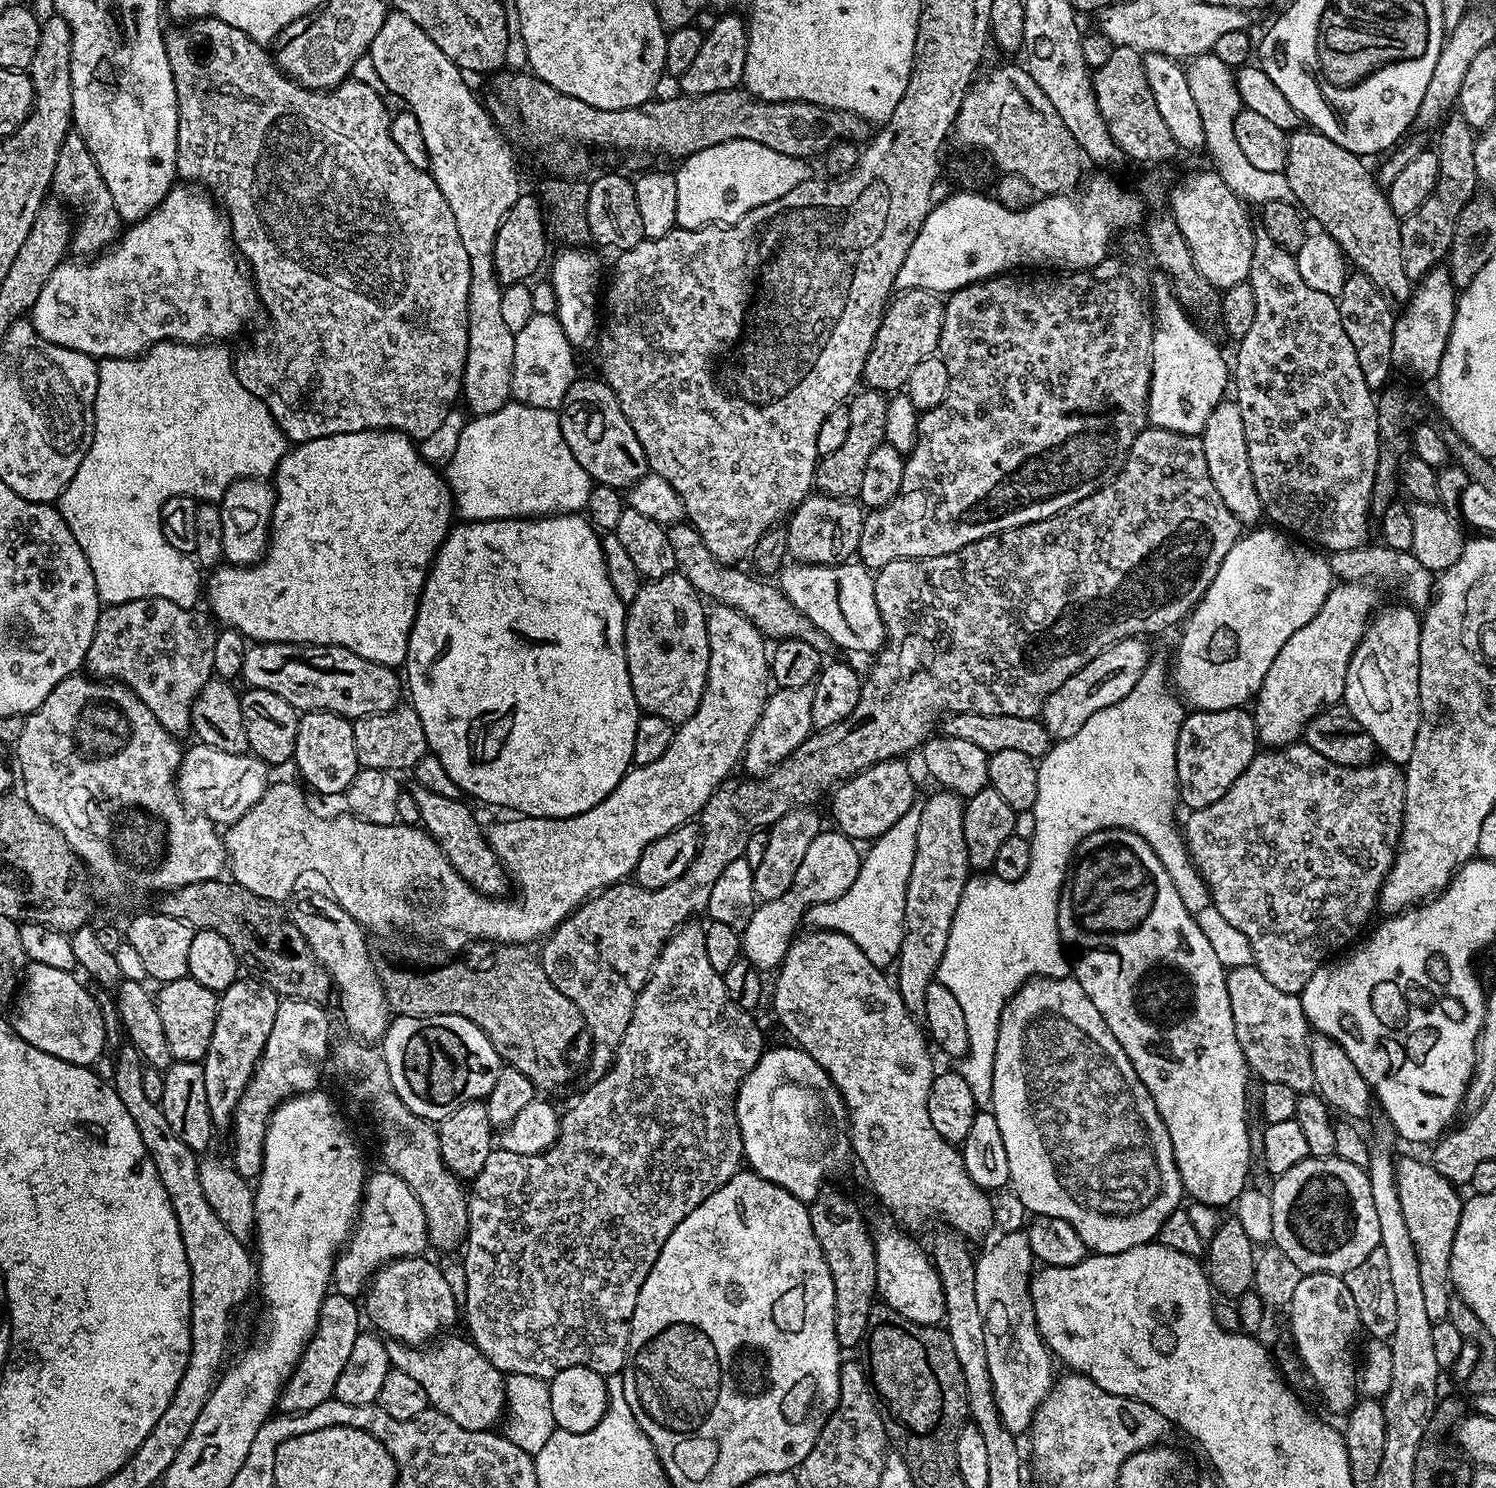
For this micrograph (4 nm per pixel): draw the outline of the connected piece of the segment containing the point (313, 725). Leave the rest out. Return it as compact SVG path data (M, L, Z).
M305 712L300 716L298 736L294 746L294 765L300 771L299 779L309 789L324 796L344 794L356 773L361 770L358 754L354 750L354 730L352 721L333 712Z

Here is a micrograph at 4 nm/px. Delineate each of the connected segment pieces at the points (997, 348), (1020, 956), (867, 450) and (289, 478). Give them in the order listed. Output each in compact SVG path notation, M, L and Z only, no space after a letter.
M1106 258L1098 266L1082 272L1070 272L1067 274L1001 274L999 276L992 276L989 280L978 281L977 284L967 284L964 288L960 288L957 292L951 293L947 297L944 306L944 325L942 326L942 334L940 335L938 355L941 360L946 362L946 374L950 374L948 393L946 394L946 398L942 398L942 402L938 406L925 408L919 413L916 422L916 445L912 447L911 452L907 453L904 462L904 473L902 474L902 486L898 490L896 497L886 506L871 509L865 515L858 553L859 563L863 564L865 568L878 570L882 566L886 566L886 562L925 560L931 556L945 556L951 552L956 552L962 546L973 544L987 536L997 536L999 532L1005 532L1023 524L1033 524L1039 520L1057 516L1059 512L1064 512L1070 506L1082 502L1082 498L1094 494L1098 489L1103 488L1105 484L1110 483L1119 474L1121 466L1128 463L1130 446L1134 446L1134 438L1142 435L1148 418L1148 387L1150 386L1150 378L1152 377L1152 334L1154 331L1154 320L1146 304L1146 309L1144 309L1143 302L1136 297L1136 292L1132 289L1131 282L1124 277L1124 272L1120 269L1119 262L1112 259Z
M1156 658L1149 659L1142 678L1138 678L1138 686L1134 686L1134 690L1130 690L1130 694L1126 694L1126 698L1122 698L1122 702L1114 702L1114 706L1106 706L1106 710L1098 710L1098 714L1086 718L1086 726L1082 726L1082 730L1078 730L1078 734L1074 734L1065 740L1055 741L1049 747L1048 753L1039 761L1038 798L1031 810L1036 821L1034 822L1034 838L1030 842L1032 845L1030 866L1026 870L1026 874L1022 874L1022 878L1017 880L1003 880L995 874L969 875L966 886L962 890L962 898L958 898L958 910L954 910L954 922L950 922L950 939L946 941L946 954L942 954L942 962L940 963L940 969L936 971L935 979L942 986L946 986L946 990L950 990L950 994L954 994L954 998L958 998L959 1004L962 1005L962 1014L966 1014L966 1034L970 1034L970 1042L968 1043L968 1055L959 1061L958 1071L962 1078L966 1078L966 1086L970 1086L970 1094L974 1094L977 1109L987 1109L992 1103L992 1091L994 1090L994 1078L992 1075L994 1074L994 1054L998 1046L998 1026L1000 1025L1000 1015L1009 998L1027 980L1037 976L1062 978L1069 975L1070 960L1060 943L1060 931L1058 930L1058 902L1060 901L1061 892L1065 891L1066 881L1069 879L1070 869L1073 867L1074 857L1077 855L1080 843L1086 837L1098 830L1106 830L1107 828L1125 828L1134 834L1138 834L1148 843L1150 850L1154 850L1154 854L1158 854L1162 866L1166 866L1166 874L1170 874L1170 878L1174 882L1174 890L1178 890L1178 898L1182 898L1182 906L1186 906L1186 910L1193 914L1200 914L1204 907L1206 909L1209 907L1210 893L1208 887L1204 883L1203 877L1198 873L1196 866L1192 864L1191 857L1187 854L1187 847L1183 843L1178 820L1176 824L1176 808L1178 809L1176 751L1178 750L1178 734L1185 715L1186 708L1182 703L1181 697L1170 687L1169 669L1167 667L1164 669L1162 661L1156 660Z
M871 390L857 391L851 397L850 403L847 405L850 414L850 431L842 441L842 446L838 446L838 450L834 450L834 454L820 456L816 465L814 484L823 495L843 500L859 497L866 462L870 462L870 454L874 454L874 450L878 450L878 446L884 443L888 401L889 397L885 393Z
M373 430L370 432L347 432L346 434L330 434L326 438L314 438L305 444L297 444L289 447L284 457L280 459L280 465L276 467L274 473L274 487L276 489L276 505L274 506L274 514L272 515L272 530L270 533L270 543L267 552L260 557L257 564L249 564L241 566L239 564L225 563L223 566L217 567L211 573L212 576L206 580L206 600L208 596L208 604L211 615L224 628L235 628L237 632L244 635L245 641L255 642L258 644L333 644L339 648L349 648L354 654L358 654L362 658L366 658L370 662L378 662L387 668L396 668L403 665L408 659L408 639L410 638L410 630L414 626L414 618L416 611L420 605L420 595L424 589L424 583L428 577L428 569L431 568L433 560L436 559L436 551L442 546L442 542L448 537L448 533L454 524L454 505L452 502L452 492L448 489L447 479L435 467L428 464L427 461L420 456L419 447L414 443L412 437L405 432L393 432L391 430Z

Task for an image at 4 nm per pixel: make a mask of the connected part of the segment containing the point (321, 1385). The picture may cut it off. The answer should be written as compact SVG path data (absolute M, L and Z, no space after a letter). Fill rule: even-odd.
M335 1290L329 1291L322 1302L320 1317L308 1344L304 1347L304 1353L280 1392L279 1411L284 1414L309 1412L321 1402L333 1399L334 1382L338 1382L338 1374L342 1374L343 1368L346 1367L354 1347L354 1338L358 1338L361 1331L362 1312L357 1301Z

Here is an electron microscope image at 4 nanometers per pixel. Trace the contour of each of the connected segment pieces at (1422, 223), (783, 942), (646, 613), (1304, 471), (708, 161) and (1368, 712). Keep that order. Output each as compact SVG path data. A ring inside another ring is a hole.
M1458 114L1449 115L1439 128L1440 177L1436 188L1430 198L1426 198L1426 202L1422 202L1418 210L1414 210L1414 214L1403 217L1400 222L1402 266L1406 269L1406 278L1413 282L1422 279L1432 268L1447 261L1448 251L1454 242L1454 226L1458 226L1458 214L1462 214L1462 206L1466 206L1466 202L1470 202L1470 198L1478 192L1474 166L1474 129L1468 125L1466 118Z
M830 828L830 831L822 830L816 835L813 842L810 842L797 873L794 874L790 890L779 898L761 901L751 915L750 922L743 928L743 957L761 972L779 969L799 931L798 924L800 920L803 921L807 911L822 900L833 901L840 898L858 878L858 870L861 869L863 860L861 849L858 848L855 841L839 830Z
M679 572L641 583L637 597L627 605L624 653L630 686L641 713L666 718L674 726L698 710L708 677L708 617L700 593Z
M1263 230L1256 232L1254 242L1254 258L1250 262L1250 274L1246 283L1254 290L1254 322L1250 331L1238 342L1240 348L1234 360L1234 399L1242 410L1242 427L1246 430L1246 450L1250 454L1250 472L1254 474L1254 488L1264 507L1264 516L1272 519L1273 525L1327 550L1329 553L1342 550L1354 550L1365 547L1369 543L1368 522L1369 508L1375 484L1376 463L1379 458L1379 434L1377 397L1370 386L1366 386L1366 378L1362 378L1362 366L1358 366L1358 354L1354 354L1354 345L1346 338L1346 330L1342 330L1339 303L1333 297L1322 294L1322 290L1313 290L1302 282L1302 274L1296 269L1296 257L1274 242Z
M731 140L692 156L683 157L680 169L674 175L678 182L678 214L676 222L682 228L703 228L708 225L732 224L750 210L766 202L790 194L794 186L809 179L810 172L803 159L778 154L770 146L749 140Z
M1411 606L1388 608L1373 615L1364 637L1350 658L1343 703L1358 718L1362 730L1374 738L1385 761L1405 765L1408 749L1418 734L1420 721L1420 622Z

